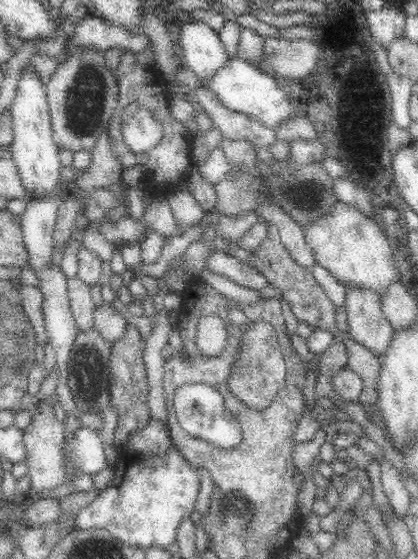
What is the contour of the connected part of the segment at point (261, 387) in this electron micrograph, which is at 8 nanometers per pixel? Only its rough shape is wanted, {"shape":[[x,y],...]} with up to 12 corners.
{"shape":[[270,323],[239,342],[228,390],[265,408],[285,384],[285,360]]}

